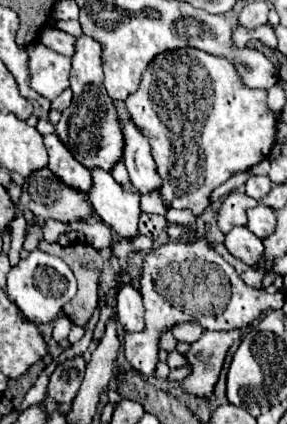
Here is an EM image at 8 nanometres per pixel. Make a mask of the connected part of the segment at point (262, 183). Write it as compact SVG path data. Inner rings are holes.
M251 176L247 182L245 182L245 194L255 198L255 200L263 200L265 194L271 190L271 180L267 176Z

